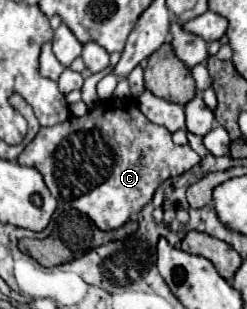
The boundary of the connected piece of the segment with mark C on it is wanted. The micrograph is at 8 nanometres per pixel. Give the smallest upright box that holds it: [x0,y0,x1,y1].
[18,99,200,231]

